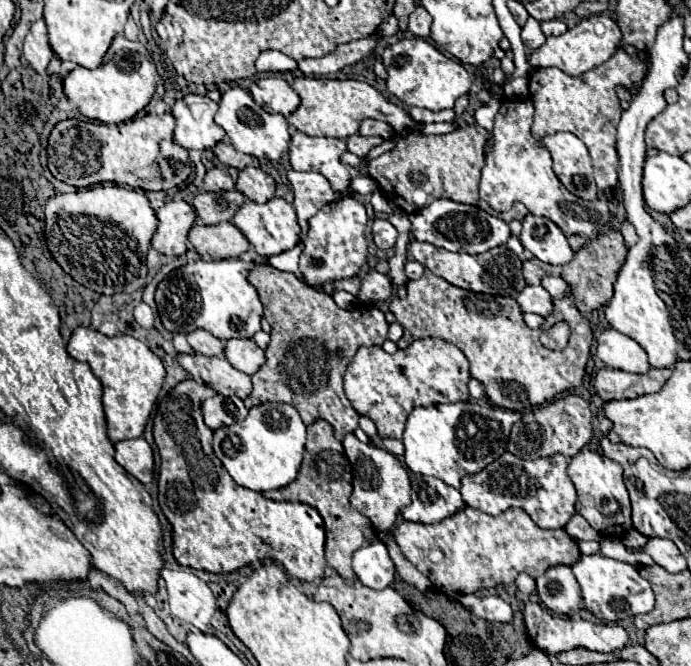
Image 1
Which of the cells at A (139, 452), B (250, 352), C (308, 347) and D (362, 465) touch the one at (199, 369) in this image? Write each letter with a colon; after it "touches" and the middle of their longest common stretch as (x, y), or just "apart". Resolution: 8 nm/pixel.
A: apart
B: touches (234, 366)
C: touches (251, 387)
D: apart

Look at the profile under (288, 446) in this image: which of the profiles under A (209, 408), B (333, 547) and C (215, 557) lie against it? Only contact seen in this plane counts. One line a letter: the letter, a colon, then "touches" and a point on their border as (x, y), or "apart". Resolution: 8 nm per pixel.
A: touches (224, 425)
B: touches (298, 468)
C: touches (228, 471)

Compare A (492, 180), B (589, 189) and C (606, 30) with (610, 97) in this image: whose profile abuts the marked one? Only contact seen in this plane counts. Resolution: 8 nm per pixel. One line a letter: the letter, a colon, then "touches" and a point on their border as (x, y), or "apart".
A: touches (532, 120)
B: touches (586, 149)
C: touches (581, 73)

